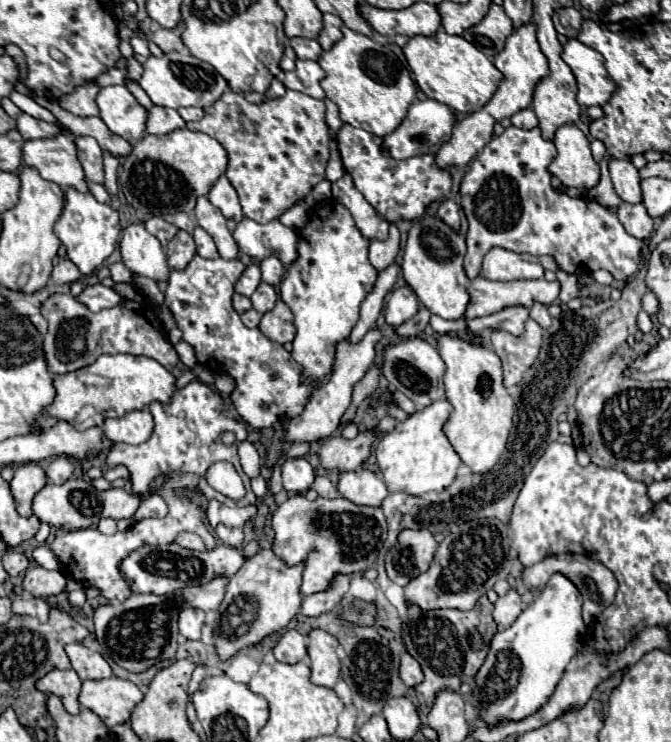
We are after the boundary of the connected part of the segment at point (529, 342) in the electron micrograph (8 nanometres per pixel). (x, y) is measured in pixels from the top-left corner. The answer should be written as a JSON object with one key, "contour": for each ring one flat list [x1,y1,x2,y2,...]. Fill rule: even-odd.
{"contour":[[533,319,525,323,525,333,519,337,499,329,491,333,493,349,503,365,505,387,513,387,523,379,523,373,533,365,533,361,539,355,541,337,543,337,543,329]]}

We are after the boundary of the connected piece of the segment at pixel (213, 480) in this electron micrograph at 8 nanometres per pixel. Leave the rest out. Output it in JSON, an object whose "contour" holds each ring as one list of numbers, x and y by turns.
{"contour":[[219,461,219,463,213,463,207,471,205,471,205,479,207,483,223,493,225,497,233,499,233,501,239,501,245,497,245,485,239,477,239,473,235,471,235,467,227,461]]}

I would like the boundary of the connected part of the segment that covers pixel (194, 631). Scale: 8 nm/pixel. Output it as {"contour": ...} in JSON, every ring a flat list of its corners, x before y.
{"contour":[[183,609,179,613,179,633,185,639,199,639,201,637,201,625,203,625,205,613,201,609]]}

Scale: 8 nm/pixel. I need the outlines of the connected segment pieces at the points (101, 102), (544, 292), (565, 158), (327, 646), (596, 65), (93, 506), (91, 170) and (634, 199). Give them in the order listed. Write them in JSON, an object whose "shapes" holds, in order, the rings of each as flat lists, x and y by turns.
{"shapes":[[[125,85,103,87,97,95,97,107,105,125,129,143,137,143,145,135,147,111,135,101]],[[473,279,467,285,469,293,469,305,467,305,467,317,483,317,501,311,503,307,511,305,523,305,531,307,533,301,539,301,543,305,553,303,559,297,559,281,489,281,489,279]],[[565,123,555,131,553,139,557,157,547,167,565,187,591,189,599,179,599,165,593,161,585,133,573,123]],[[313,629,309,633,309,645,307,653,311,659,311,681,315,685,333,687,339,677,339,659,335,649,339,647,339,641,329,635,323,629]],[[569,39,569,43,565,45,563,61,571,67,577,79,577,103,581,107,603,107,617,91,617,83,609,77,603,57,577,39]],[[69,479,61,485,55,483,47,483,33,499,33,513,53,525,53,527,61,527,65,531,75,531,75,529,85,529,91,525,97,525,101,517,113,517,113,519,131,519,135,509,139,507,143,499,139,497,131,497,127,491,123,489,107,489,103,493,99,493,89,481,83,479]],[[77,137,77,157,85,171,85,177,95,183,103,183,103,151,93,137]],[[611,159,609,161,609,173,615,187,615,193,627,201,627,203,639,203,641,201,641,187,639,187,639,171,637,167,627,159]]]}

